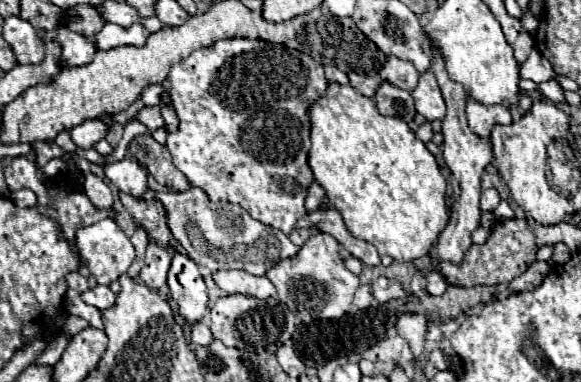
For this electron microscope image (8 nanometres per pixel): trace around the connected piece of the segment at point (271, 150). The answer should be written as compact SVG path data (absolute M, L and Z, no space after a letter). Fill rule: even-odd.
M235 37L235 39L223 39L223 41L217 41L215 45L211 47L203 47L203 49L197 49L193 51L189 57L181 59L179 63L175 63L169 71L169 97L171 97L171 105L179 117L179 131L177 133L171 133L167 135L167 149L171 151L173 155L173 165L189 179L189 183L193 187L199 187L203 189L211 201L229 201L229 203L239 203L253 219L261 221L263 225L269 225L269 227L275 227L275 229L281 229L283 233L291 233L295 229L295 223L297 219L301 219L305 215L305 197L307 197L307 189L309 185L313 183L313 171L311 167L307 165L307 147L309 147L309 129L311 129L311 121L309 121L309 107L325 95L327 91L327 79L323 75L323 65L317 63L315 59L311 59L309 55L297 51L297 49L289 49L285 45L275 45L275 43L267 43L267 41L261 41L261 39L241 39L241 37ZM279 169L285 169L285 177Z

